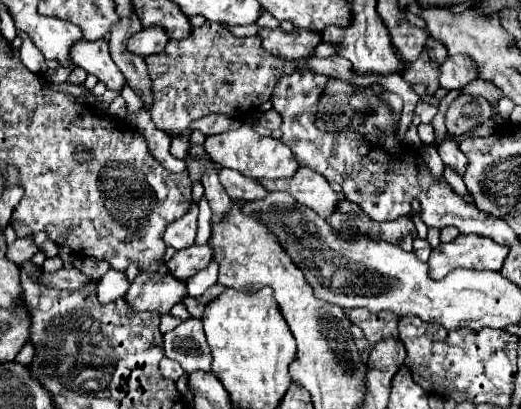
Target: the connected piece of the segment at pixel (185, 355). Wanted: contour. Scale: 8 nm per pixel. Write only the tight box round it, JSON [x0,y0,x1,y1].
[163,318,211,372]

